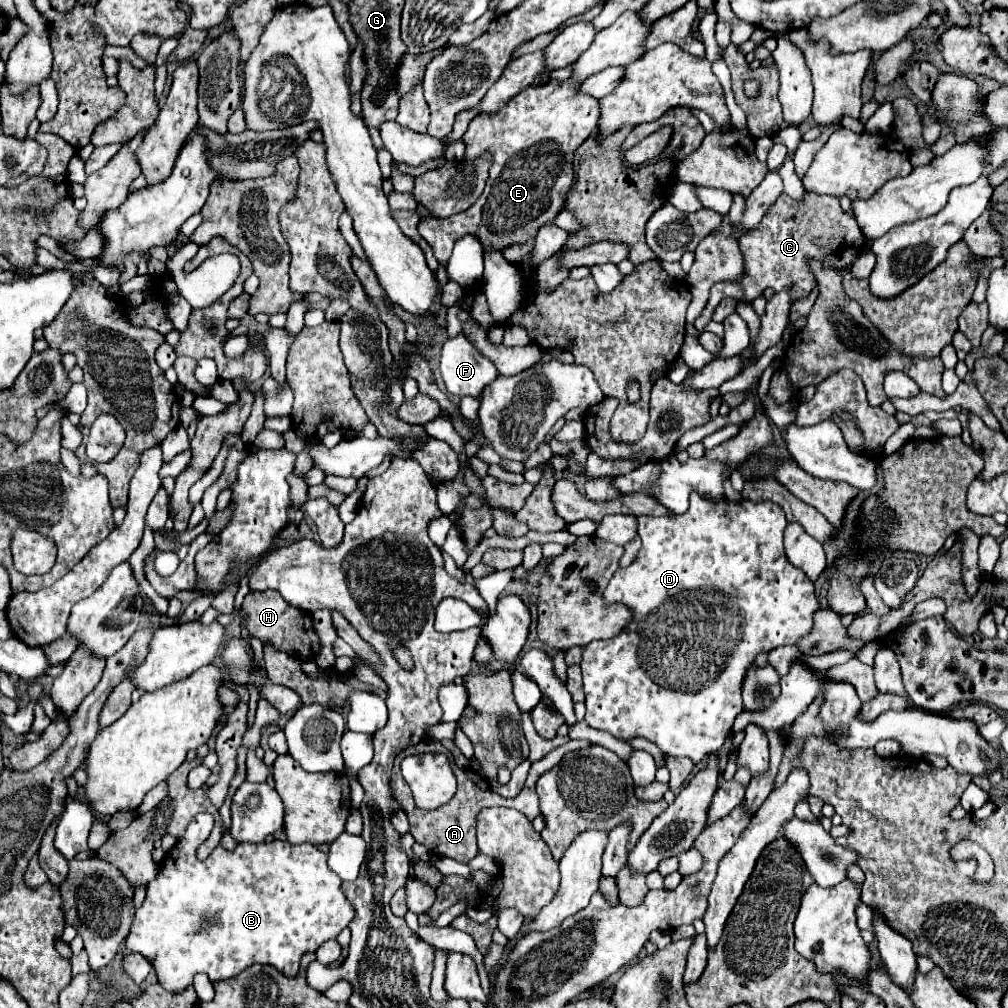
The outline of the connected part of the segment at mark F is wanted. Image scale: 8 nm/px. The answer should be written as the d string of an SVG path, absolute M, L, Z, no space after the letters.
M460 334L446 340L440 358L440 372L446 390L454 396L480 398L484 386L498 374L496 366Z

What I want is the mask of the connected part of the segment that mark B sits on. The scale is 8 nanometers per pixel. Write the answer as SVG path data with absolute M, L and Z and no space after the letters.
M196 814L188 828L186 828L186 834L176 842L176 846L164 854L164 860L160 862L160 868L158 868L158 874L156 878L148 884L148 894L146 894L146 900L144 904L136 910L136 916L134 916L134 922L132 922L132 928L130 928L130 934L126 938L126 950L128 952L138 952L142 954L146 960L150 960L154 972L156 972L156 980L158 984L168 990L168 992L182 992L184 988L188 988L192 984L192 978L200 972L204 972L212 982L218 982L218 980L228 980L236 974L240 974L244 968L252 966L252 964L270 964L274 966L276 970L280 970L284 976L292 978L298 974L298 968L300 968L300 958L302 954L306 952L316 952L316 948L320 944L324 944L326 940L332 940L336 938L346 926L348 922L354 918L354 908L350 906L350 902L346 900L344 892L340 890L340 884L342 880L332 874L332 870L328 868L326 864L326 854L322 850L318 850L316 846L312 844L300 844L300 846L292 846L290 842L282 842L282 840L272 840L272 842L264 842L264 844L238 844L234 850L226 850L222 846L216 846L210 856L206 860L198 860L196 858L196 850L198 846L210 836L210 830L214 826L214 818L210 814Z

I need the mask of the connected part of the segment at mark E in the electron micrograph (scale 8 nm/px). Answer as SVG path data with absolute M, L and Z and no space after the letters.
M572 80L546 82L536 88L528 86L524 92L516 94L516 98L512 98L496 116L476 116L462 136L462 142L466 144L466 162L478 160L484 152L492 154L492 166L488 170L484 192L472 204L472 208L460 212L458 216L422 218L418 224L418 232L432 246L438 264L446 268L454 242L466 234L476 236L484 250L494 248L502 252L514 244L526 244L538 234L542 226L552 226L556 216L566 208L564 196L568 194L574 180L574 152L588 136L596 132L596 116L600 116L596 100L592 100L592 96L576 96L576 84L572 84Z

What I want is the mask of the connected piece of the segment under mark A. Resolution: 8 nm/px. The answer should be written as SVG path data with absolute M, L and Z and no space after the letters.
M570 740L568 744L564 744L564 746L560 746L560 748L554 748L554 750L548 752L542 760L538 760L538 762L532 764L532 772L528 772L528 780L526 780L526 784L524 784L524 790L522 790L516 798L502 798L502 796L498 796L498 794L494 794L494 792L490 790L488 782L486 782L480 774L474 772L474 778L472 778L470 770L457 767L452 754L439 742L439 750L436 750L436 753L444 753L449 759L458 781L457 790L456 794L454 794L454 798L452 798L448 804L440 806L438 810L426 812L426 810L418 810L418 808L414 806L412 792L410 792L410 788L406 786L406 782L404 782L404 778L402 778L402 774L400 774L400 762L402 762L408 754L422 753L421 741L417 745L409 746L396 756L394 760L394 770L392 770L392 790L394 790L394 796L396 796L396 800L400 802L402 810L408 814L410 828L412 828L412 836L416 838L416 842L418 842L418 844L424 844L424 846L426 846L430 852L434 852L434 854L440 854L440 856L446 856L446 858L452 858L452 860L458 860L458 862L464 862L464 864L466 864L466 862L470 862L470 860L478 854L478 850L476 850L476 824L474 824L474 822L476 822L476 812L478 812L480 808L484 808L484 806L506 806L506 808L516 808L516 810L520 810L522 814L526 814L526 818L532 822L532 820L540 814L538 796L536 796L536 790L534 790L536 780L538 780L546 770L550 770L552 766L556 766L556 764L562 760L562 756L564 756L566 752L570 752L570 750L582 750L582 748L586 748L586 746L592 746L592 742L588 742L588 740Z

